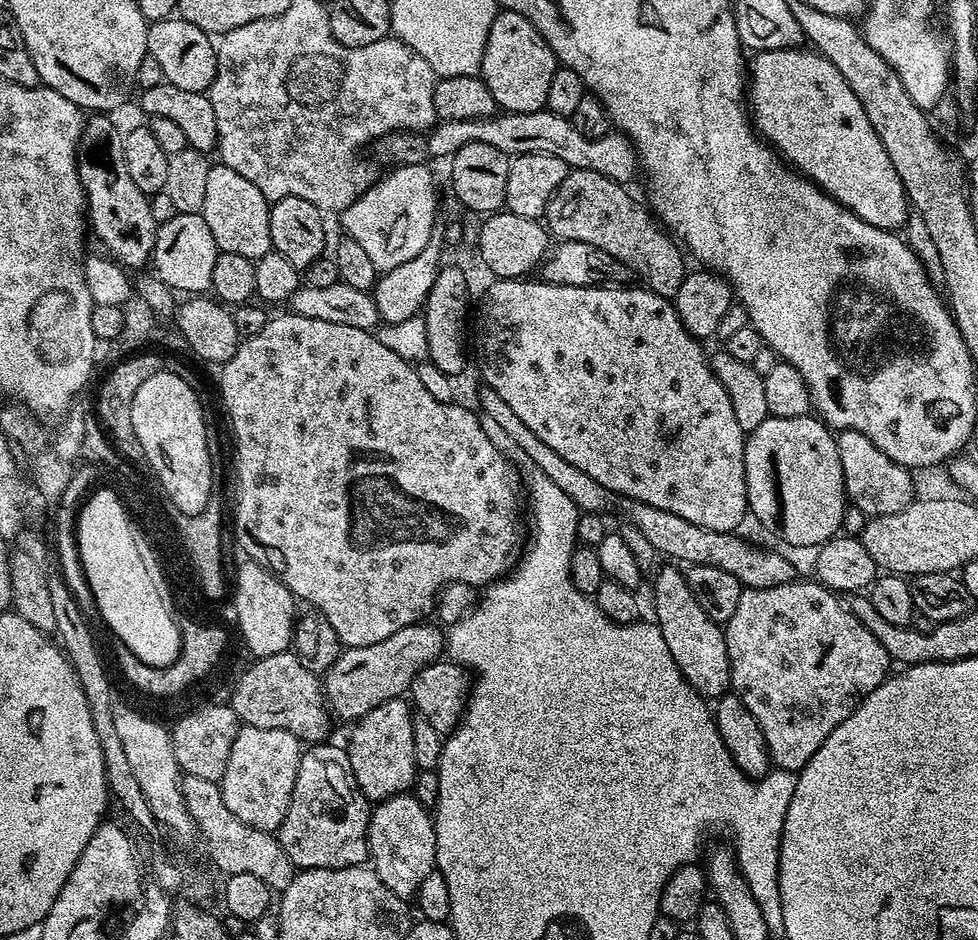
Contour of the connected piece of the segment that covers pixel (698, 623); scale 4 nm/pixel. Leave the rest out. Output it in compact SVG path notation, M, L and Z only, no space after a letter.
M661 567L655 573L656 581L652 584L652 608L656 611L654 622L662 630L662 639L670 650L670 658L674 658L684 681L699 696L719 698L732 688L732 663L726 650L724 629L712 621L706 610L702 610L692 587L688 585L687 575L679 572L679 567L670 567L674 568Z

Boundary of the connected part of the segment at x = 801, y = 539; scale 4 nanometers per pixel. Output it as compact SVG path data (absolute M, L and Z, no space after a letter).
M815 415L807 416L769 416L758 426L758 430L747 433L744 441L744 473L746 474L746 486L748 487L748 510L749 513L764 528L769 528L772 532L777 532L786 543L792 548L815 549L817 546L832 539L841 531L844 522L844 510L846 507L846 493L844 490L844 479L842 478L842 462L838 458L838 446L836 436L830 431L827 424Z

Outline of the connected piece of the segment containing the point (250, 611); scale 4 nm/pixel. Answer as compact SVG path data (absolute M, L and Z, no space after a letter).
M244 560L236 568L236 624L244 644L253 657L269 656L289 651L292 625L298 615L298 601L279 575L268 568Z

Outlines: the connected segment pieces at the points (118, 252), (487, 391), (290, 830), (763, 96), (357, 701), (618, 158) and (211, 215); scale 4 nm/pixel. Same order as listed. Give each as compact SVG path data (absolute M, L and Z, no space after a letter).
M92 114L84 121L84 128L80 132L80 142L76 153L76 168L80 171L80 182L84 185L86 197L86 220L96 231L96 236L108 247L107 255L125 269L140 268L147 265L152 259L154 242L156 241L156 229L158 225L150 215L149 197L144 195L126 170L126 158L124 157L124 141L121 133L116 133L116 124L113 117L108 114Z
M487 386L481 387L481 389L478 394L482 408L480 409L481 413L493 419L509 435L513 447L518 452L520 450L531 461L530 464L533 467L542 470L550 482L558 487L558 490L565 491L566 496L581 512L615 513L620 516L619 519L631 525L637 533L646 537L659 555L663 557L666 555L674 559L671 560L674 562L684 562L683 565L686 566L715 566L733 575L734 578L738 578L743 587L769 589L770 586L790 584L797 577L798 572L796 572L795 566L786 557L750 544L740 538L738 534L706 530L676 514L670 514L669 511L658 510L657 507L651 507L649 504L640 503L628 496L607 490L606 487L602 487L600 483L594 481L594 478L590 478L588 474L578 470L576 466L570 466L560 454L554 454L554 450L551 450L550 446L546 446L546 442L537 438L537 435L518 418L518 414L514 414L514 410L510 406L506 406L506 402L502 400L496 390Z
M321 742L301 751L290 806L278 829L282 850L296 870L355 868L369 859L370 801L362 794L354 770L350 770L347 751L332 743Z
M797 46L755 53L756 61L750 64L746 96L750 101L750 119L757 133L765 141L771 142L775 151L793 169L806 174L813 184L833 196L843 208L849 208L858 218L870 222L870 226L900 230L910 213L908 196L884 145L866 118L862 103L858 102L857 95L836 66L819 52L804 50Z
M429 622L411 624L398 634L390 634L390 638L382 638L382 642L374 642L374 646L358 646L357 648L344 648L340 657L330 666L330 670L323 673L322 691L324 699L330 709L331 715L337 721L349 720L355 722L361 720L367 712L374 710L374 706L382 706L387 700L401 699L411 689L412 680L427 664L435 664L441 659L446 648L446 636Z
M501 111L494 116L481 120L470 120L466 126L470 142L486 142L486 146L494 146L494 150L503 152L505 156L521 156L522 154L554 154L554 158L562 158L569 169L589 168L611 180L628 182L638 172L638 161L632 144L623 134L609 134L602 138L588 140L567 116L555 116L553 112L506 112Z
M219 162L212 164L206 178L206 202L202 215L206 226L210 226L210 234L214 234L219 251L243 254L254 261L271 252L269 207L270 201L258 186L254 186L254 182L242 178L242 174L238 174L238 170L230 170L230 166Z

